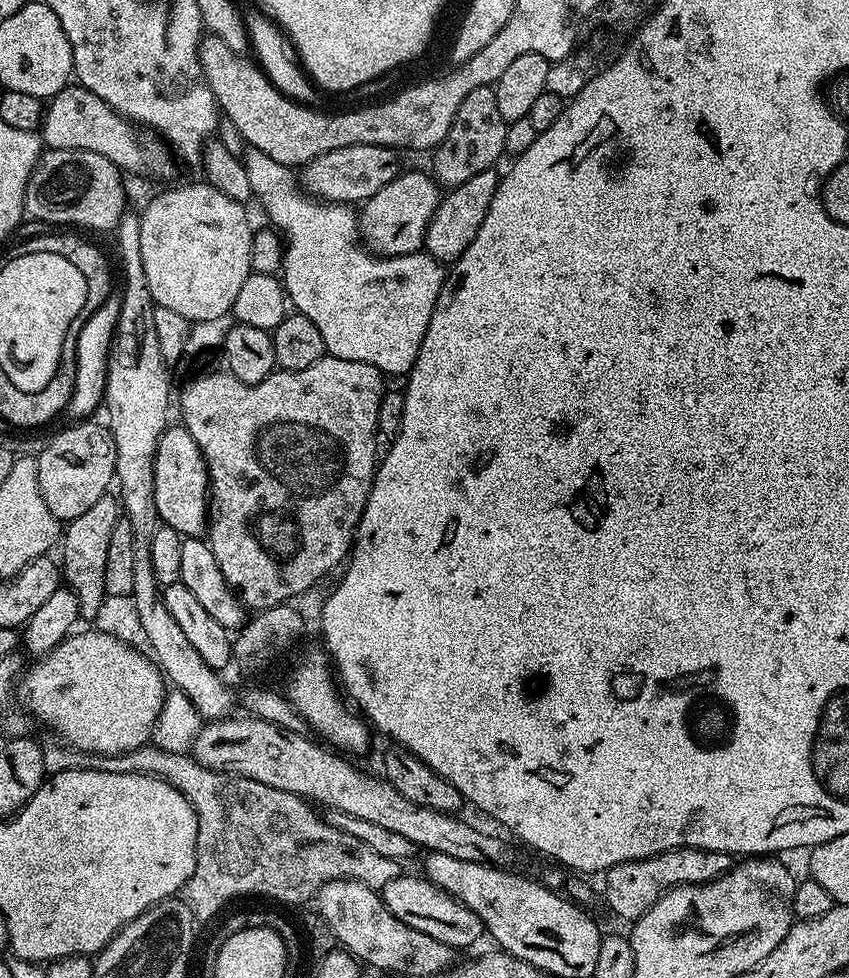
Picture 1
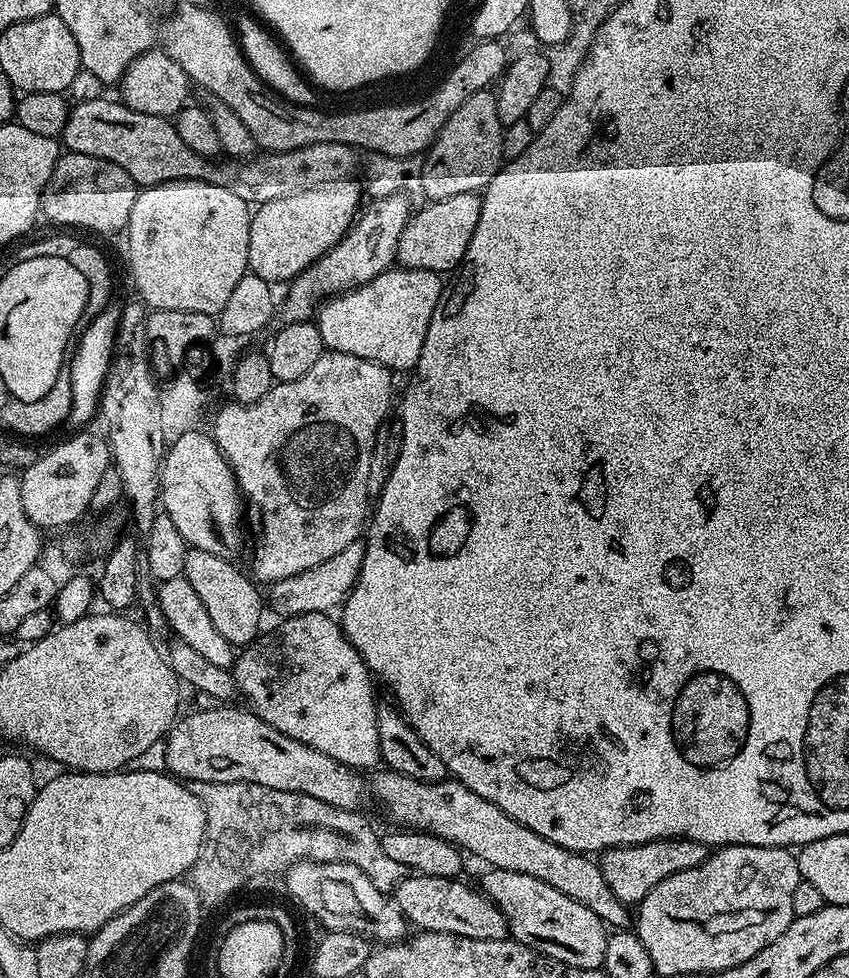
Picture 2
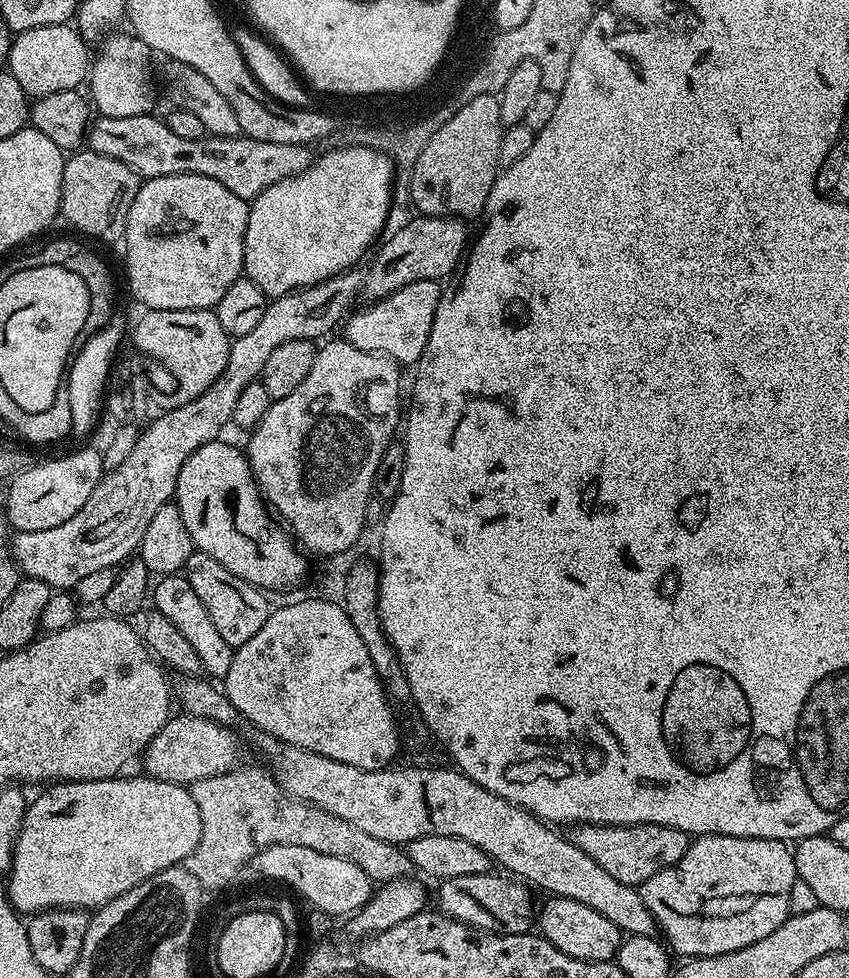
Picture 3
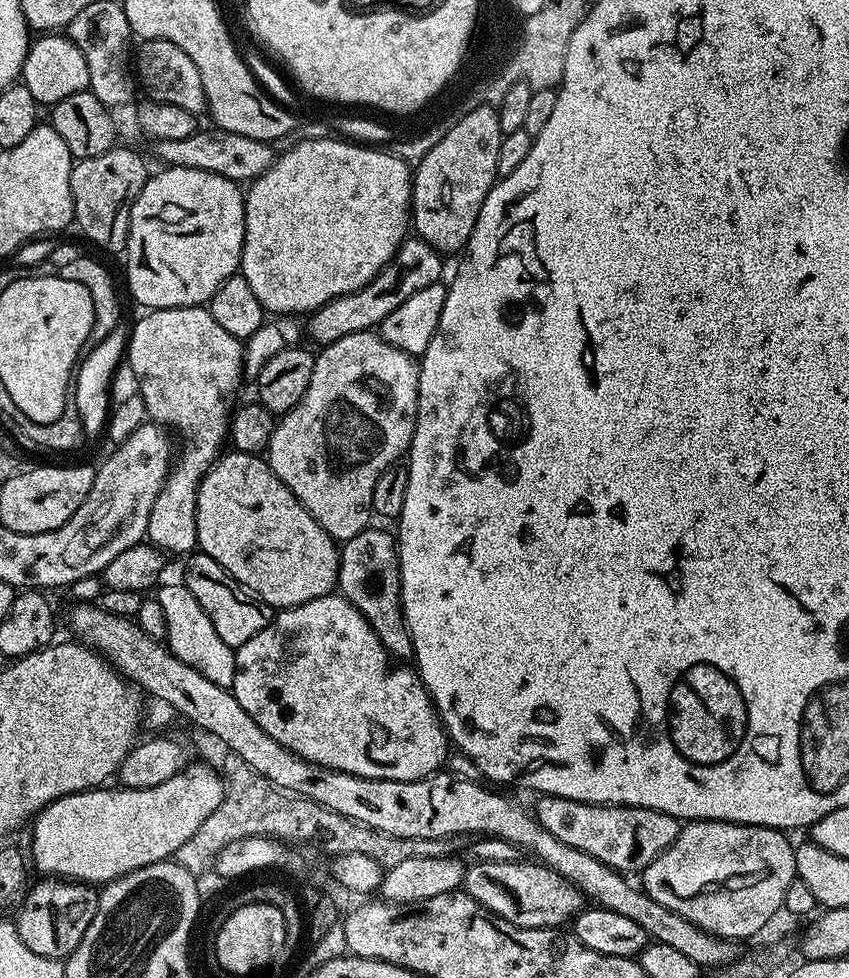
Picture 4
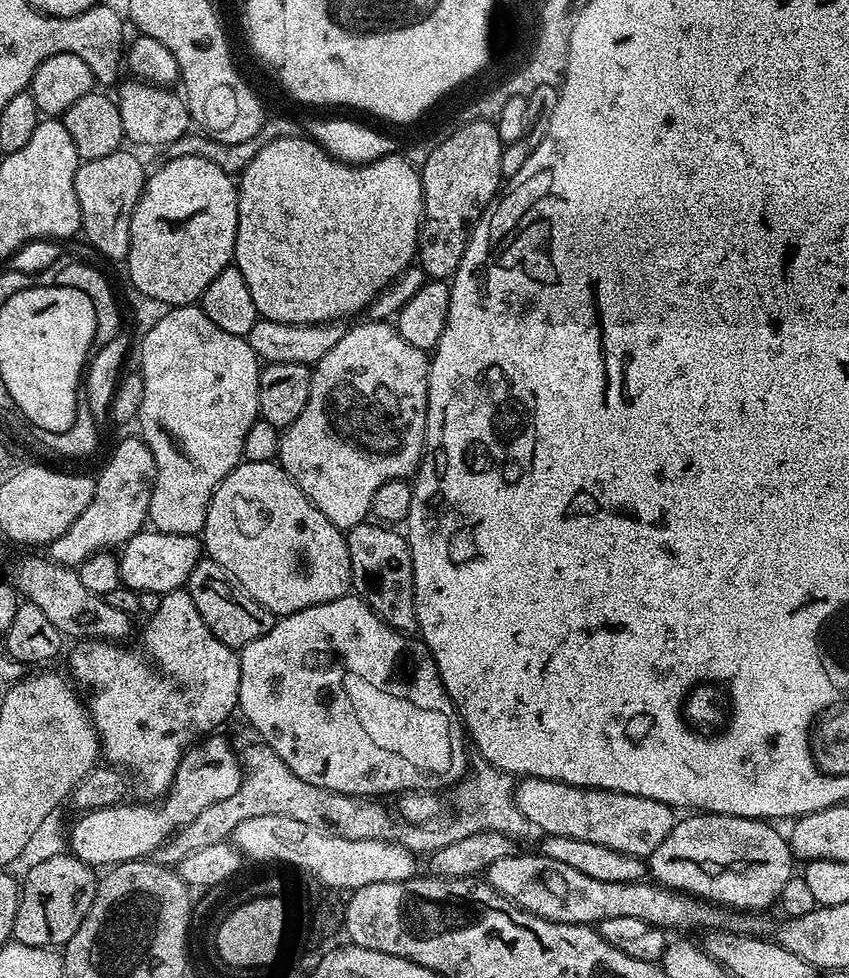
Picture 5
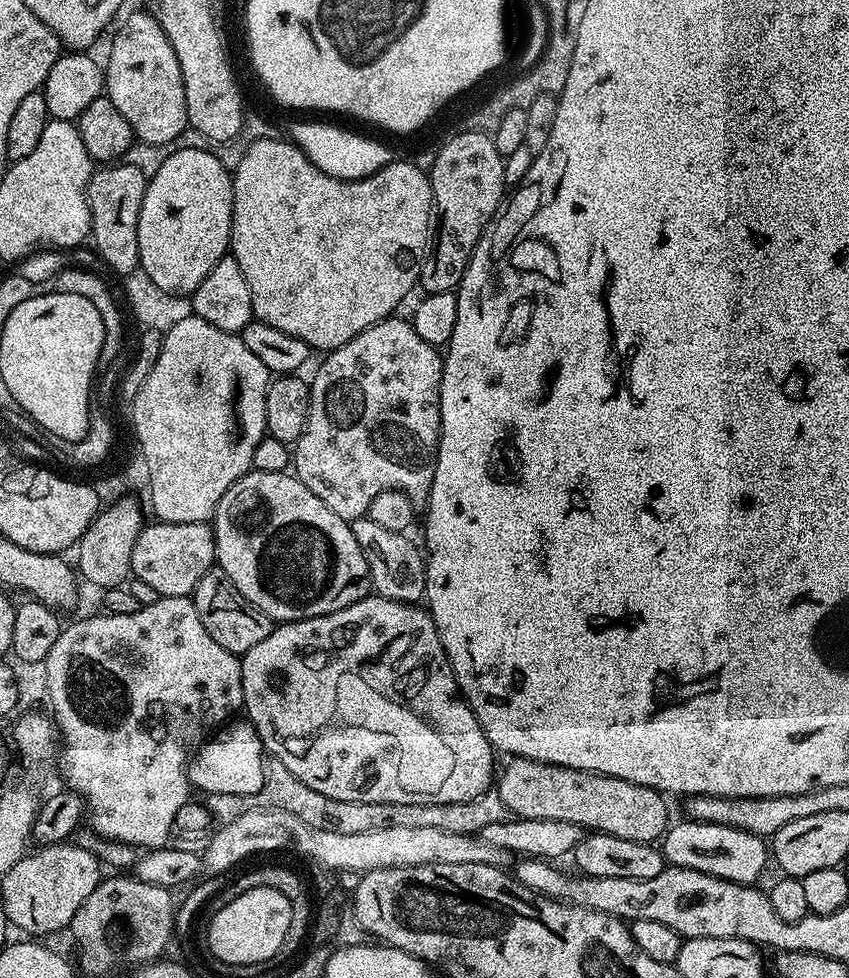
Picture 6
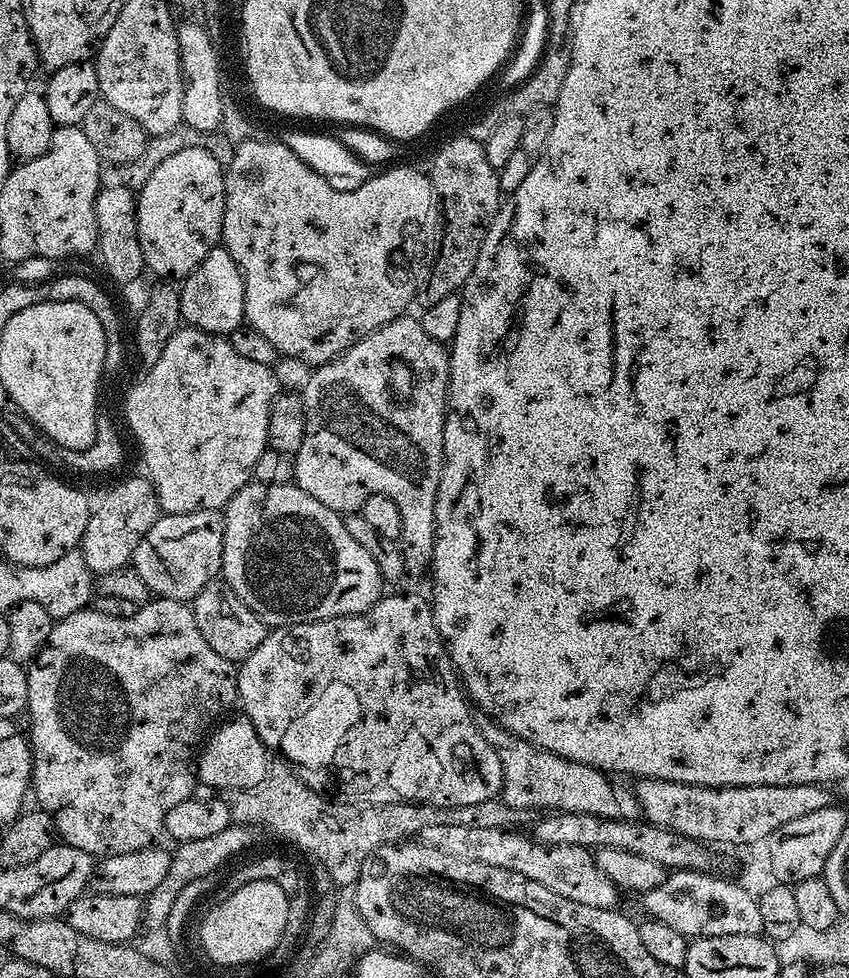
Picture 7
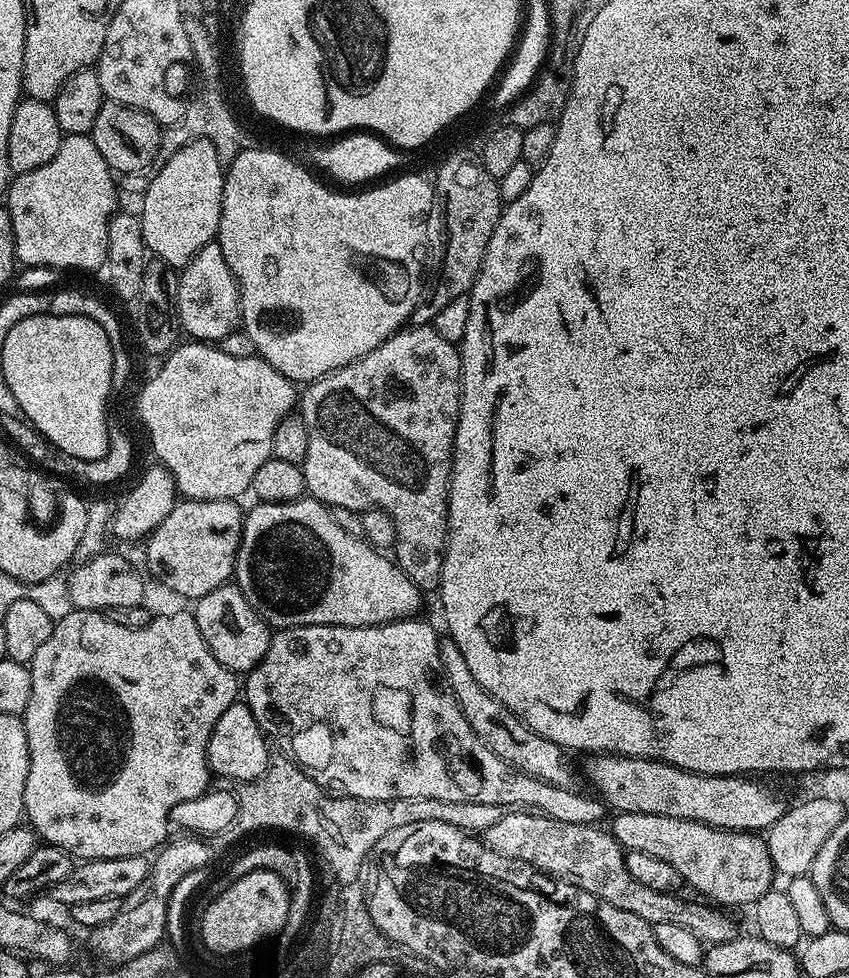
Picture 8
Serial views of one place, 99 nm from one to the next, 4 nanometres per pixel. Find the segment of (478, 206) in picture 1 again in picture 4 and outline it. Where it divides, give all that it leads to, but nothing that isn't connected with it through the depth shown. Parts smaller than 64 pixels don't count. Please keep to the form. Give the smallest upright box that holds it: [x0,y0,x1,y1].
[306,238,444,346]

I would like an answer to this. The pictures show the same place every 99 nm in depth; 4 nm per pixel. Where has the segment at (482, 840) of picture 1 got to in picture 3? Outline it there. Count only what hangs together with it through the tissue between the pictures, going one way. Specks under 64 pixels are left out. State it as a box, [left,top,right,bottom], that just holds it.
[143,714,241,785]

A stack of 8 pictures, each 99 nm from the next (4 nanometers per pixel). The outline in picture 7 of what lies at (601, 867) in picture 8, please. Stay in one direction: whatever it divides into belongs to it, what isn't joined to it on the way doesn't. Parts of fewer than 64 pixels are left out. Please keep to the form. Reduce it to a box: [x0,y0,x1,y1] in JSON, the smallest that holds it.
[422,824,616,908]

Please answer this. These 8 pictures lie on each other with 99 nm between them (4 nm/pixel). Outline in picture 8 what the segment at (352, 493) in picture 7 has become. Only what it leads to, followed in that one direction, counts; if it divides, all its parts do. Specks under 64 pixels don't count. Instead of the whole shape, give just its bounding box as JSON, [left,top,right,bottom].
[298,324,462,593]

